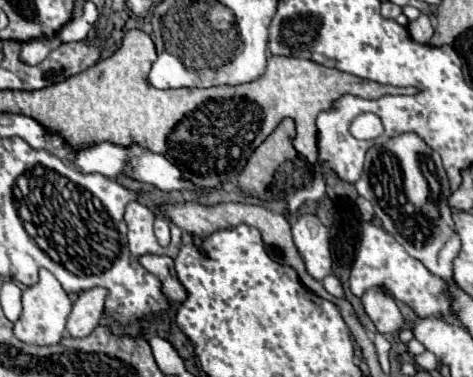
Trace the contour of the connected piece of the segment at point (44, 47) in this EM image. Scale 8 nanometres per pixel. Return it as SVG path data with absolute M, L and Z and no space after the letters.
M58 38L30 40L30 42L26 42L26 44L22 46L18 58L20 58L24 64L34 66L34 64L40 64L40 62L48 56L48 52L50 52L52 48L56 48L56 46L60 46L60 40L58 40Z

